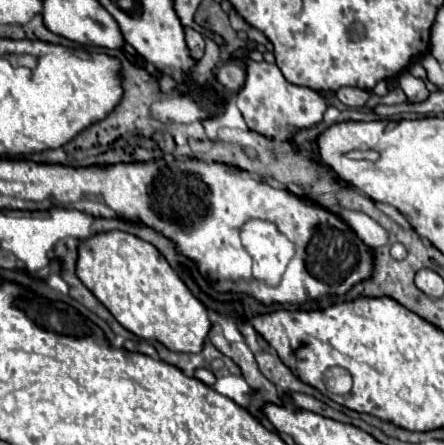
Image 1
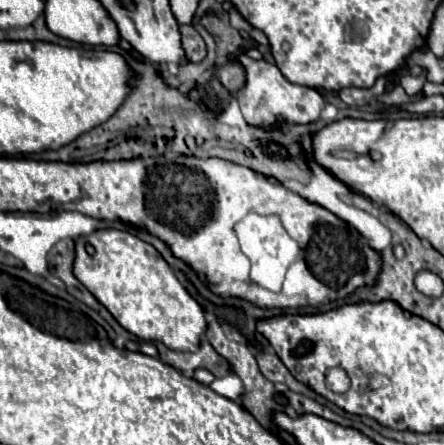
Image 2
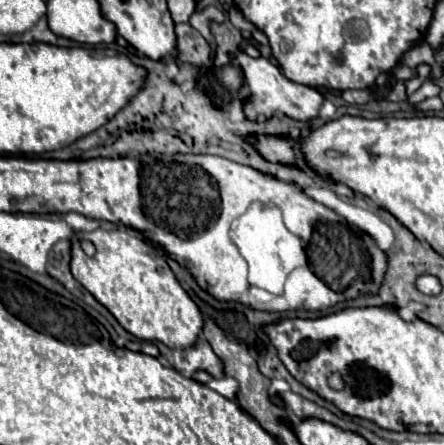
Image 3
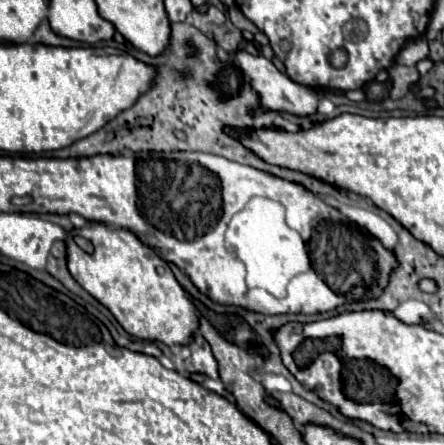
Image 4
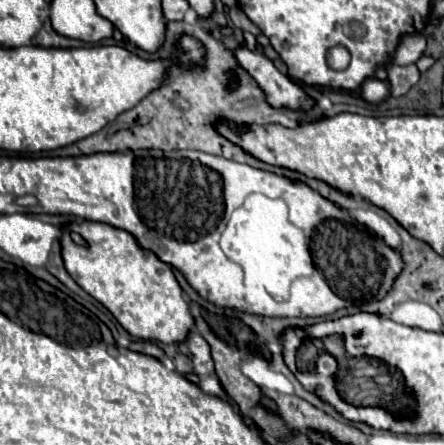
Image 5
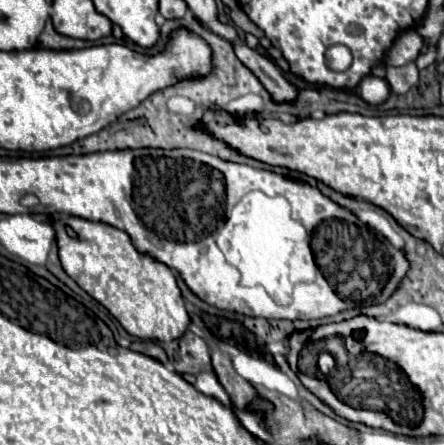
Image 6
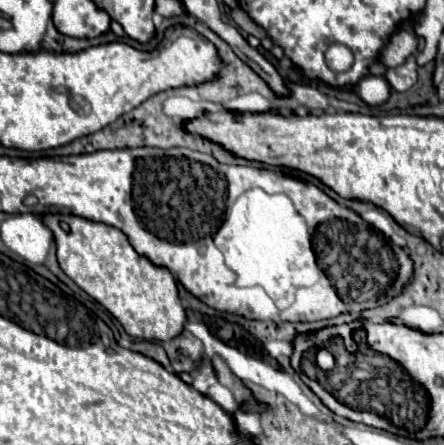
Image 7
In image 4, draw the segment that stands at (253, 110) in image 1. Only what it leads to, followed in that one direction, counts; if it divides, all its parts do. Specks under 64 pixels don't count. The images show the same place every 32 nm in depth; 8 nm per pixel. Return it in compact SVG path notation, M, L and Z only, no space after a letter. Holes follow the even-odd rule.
M238 50L234 58L236 58L238 68L244 72L244 76L248 78L248 82L252 84L252 88L260 92L264 108L268 108L268 110L282 110L282 112L290 112L290 114L296 114L296 116L308 116L308 114L316 112L316 108L318 108L318 96L308 86L292 82L286 74L282 74L262 54L254 56L254 54L246 52L246 50Z

